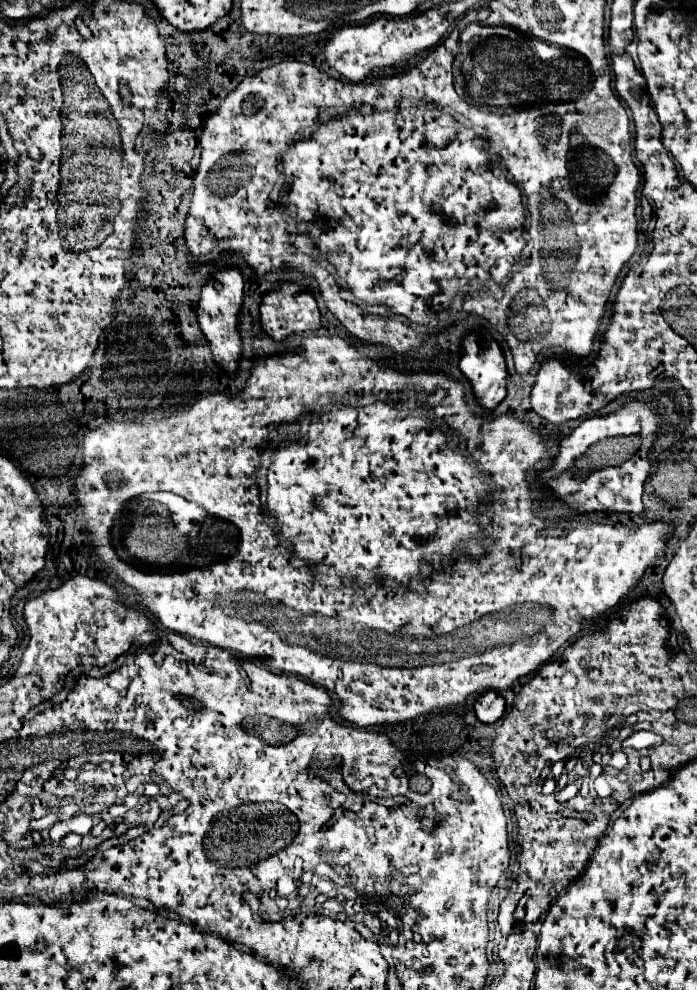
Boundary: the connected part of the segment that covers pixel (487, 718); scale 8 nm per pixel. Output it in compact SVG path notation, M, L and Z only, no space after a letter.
M488 691L488 693L484 693L484 695L478 699L478 703L474 705L474 709L476 709L476 715L478 715L480 721L484 721L484 723L494 723L494 721L498 721L498 719L502 717L502 713L504 713L504 699L502 699L498 693Z

